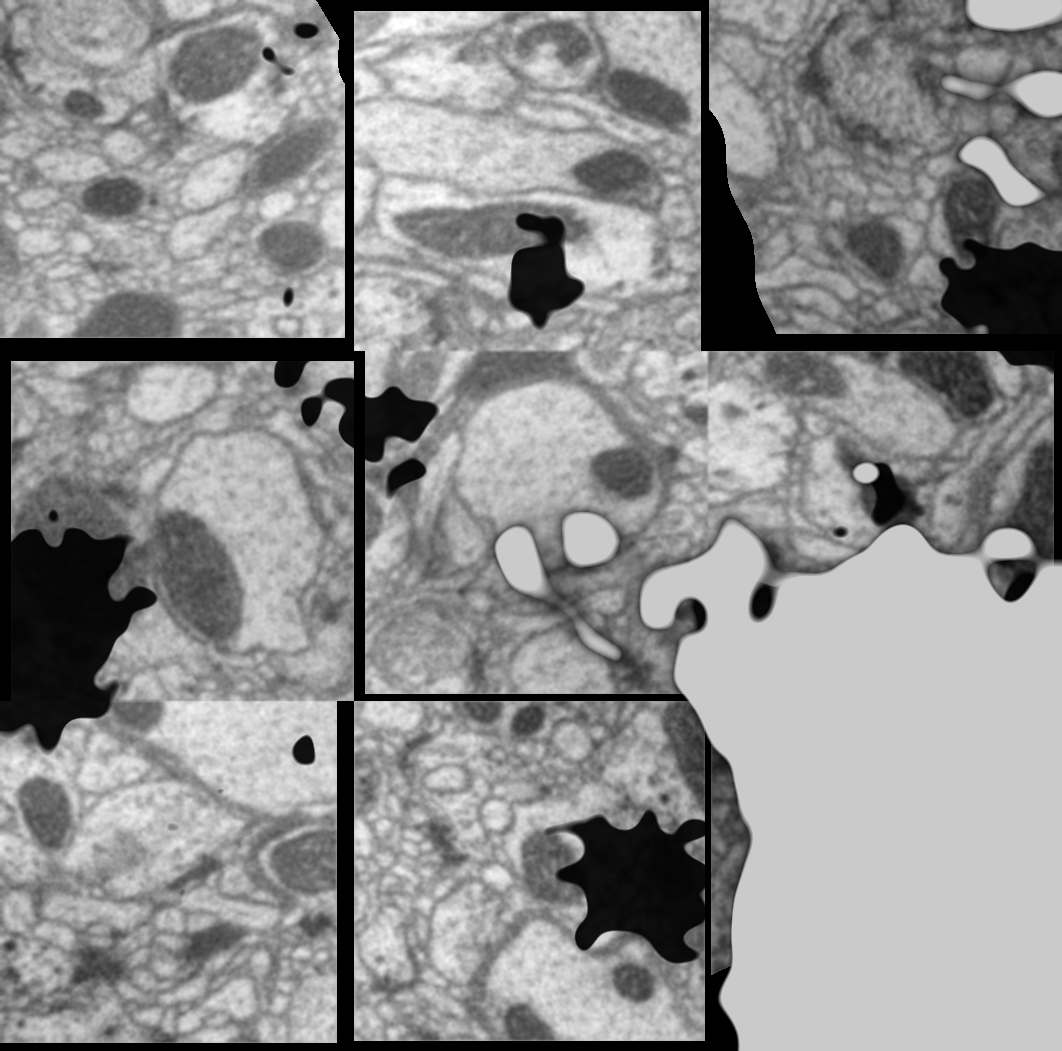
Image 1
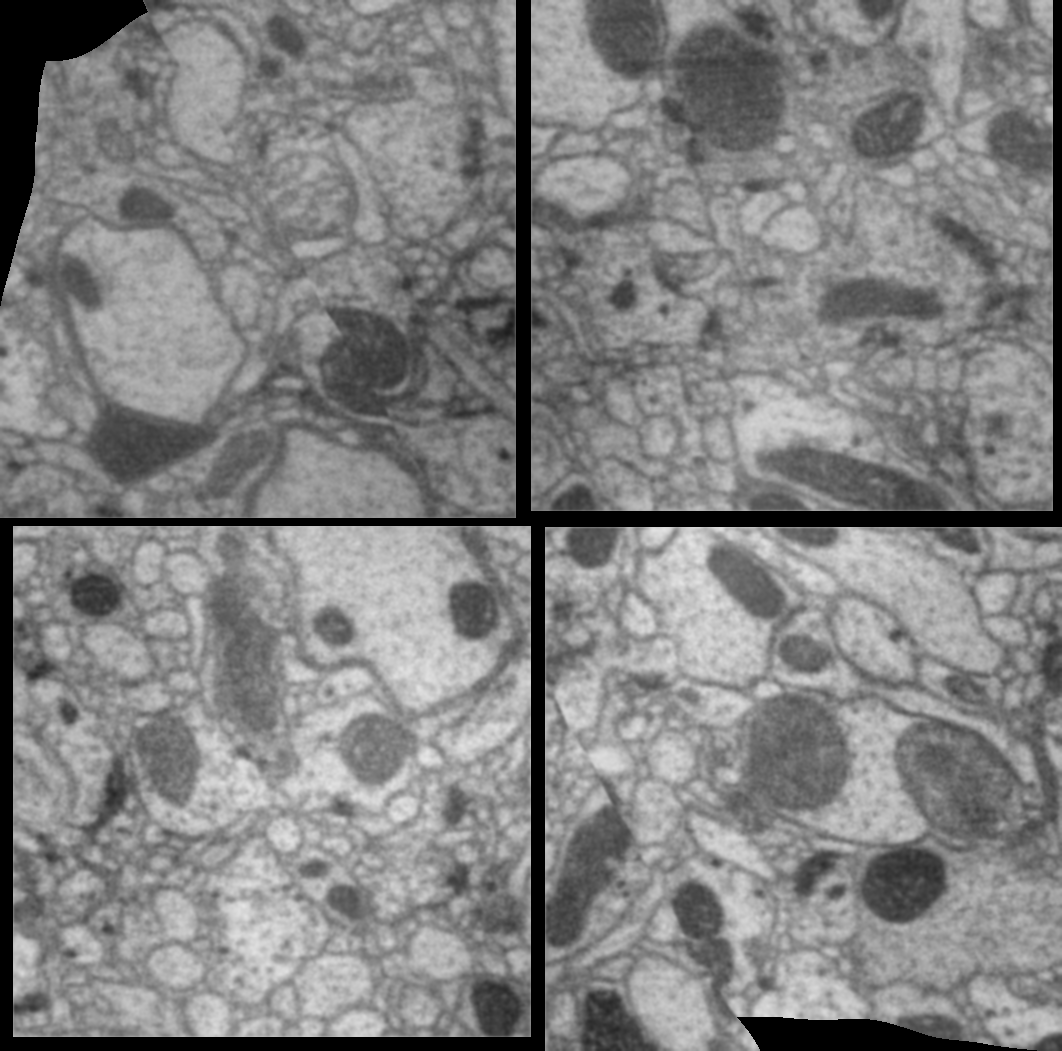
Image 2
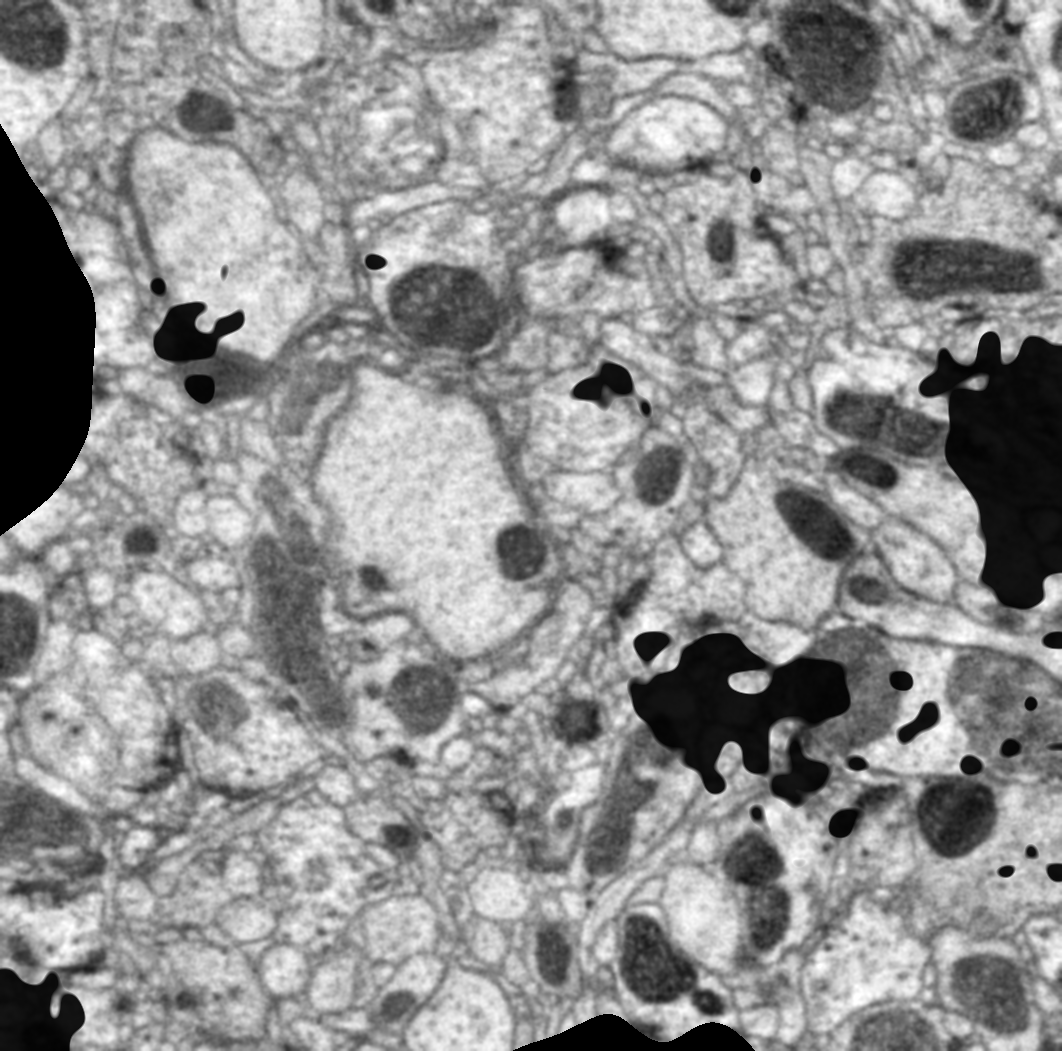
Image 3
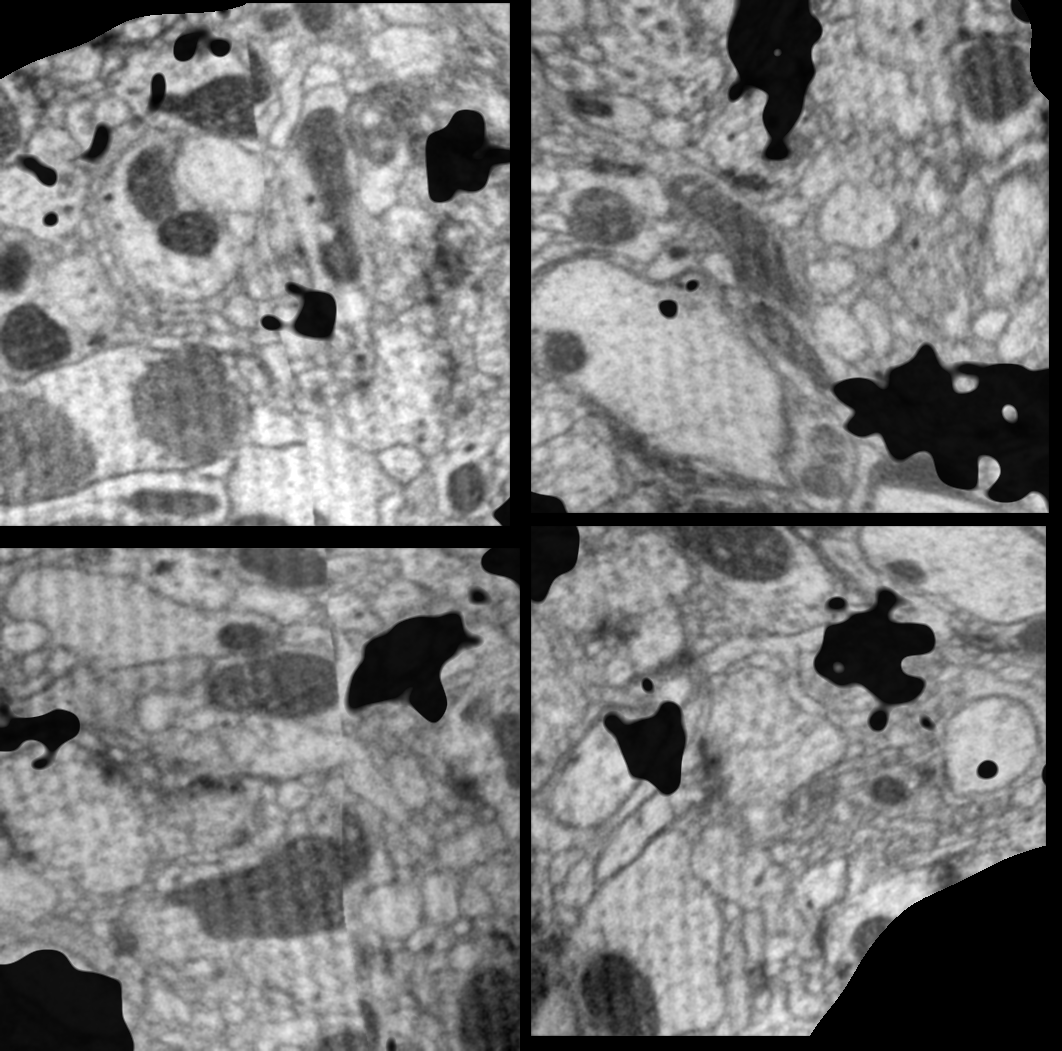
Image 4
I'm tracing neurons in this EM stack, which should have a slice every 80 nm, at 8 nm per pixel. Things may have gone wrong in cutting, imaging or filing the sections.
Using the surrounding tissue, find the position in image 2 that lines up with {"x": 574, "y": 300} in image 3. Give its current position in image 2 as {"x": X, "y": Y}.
{"x": 483, "y": 354}

